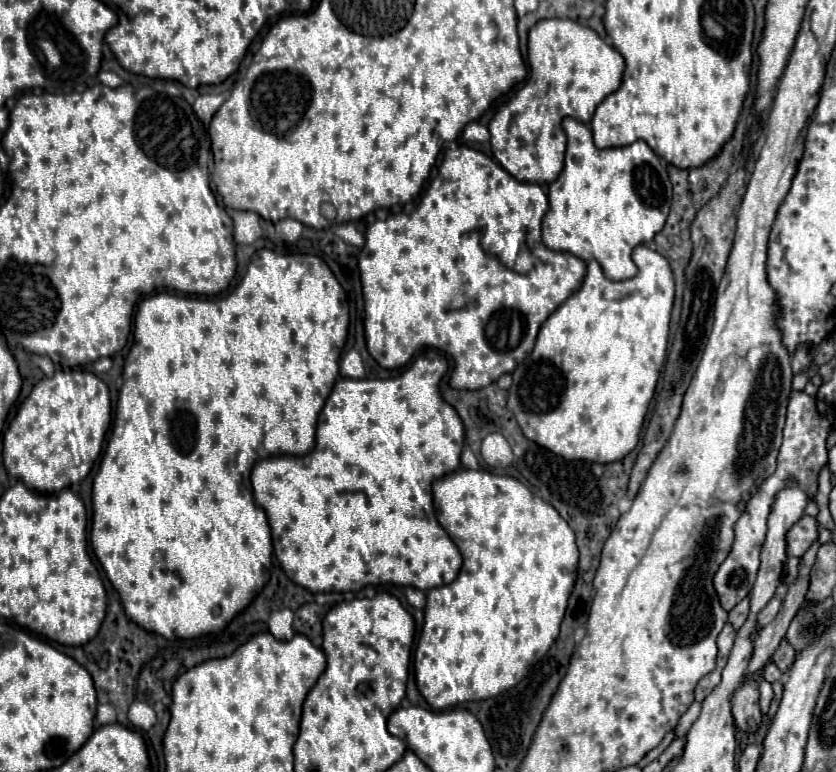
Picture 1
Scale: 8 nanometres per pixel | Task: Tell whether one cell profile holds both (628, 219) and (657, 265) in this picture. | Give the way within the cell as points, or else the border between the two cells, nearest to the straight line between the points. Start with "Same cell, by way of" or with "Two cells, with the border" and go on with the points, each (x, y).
Two cells, with the border (620, 281), (628, 280), (637, 275), (638, 268), (632, 259), (633, 248), (639, 246), (639, 244), (651, 245)

